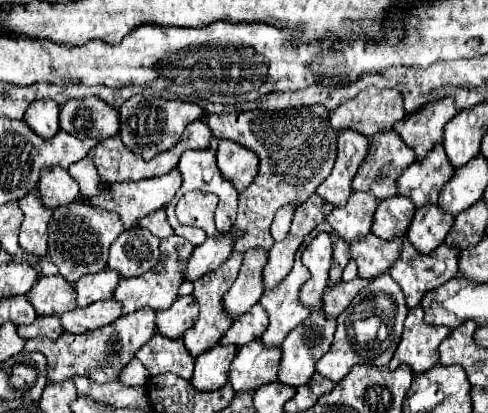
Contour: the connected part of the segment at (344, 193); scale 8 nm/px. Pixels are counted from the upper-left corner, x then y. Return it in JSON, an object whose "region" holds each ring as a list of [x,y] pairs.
{"region":[[[343,130],[337,138],[337,160],[329,178],[317,188],[317,194],[333,206],[345,206],[351,196],[351,180],[369,152],[369,140],[355,132]]]}

